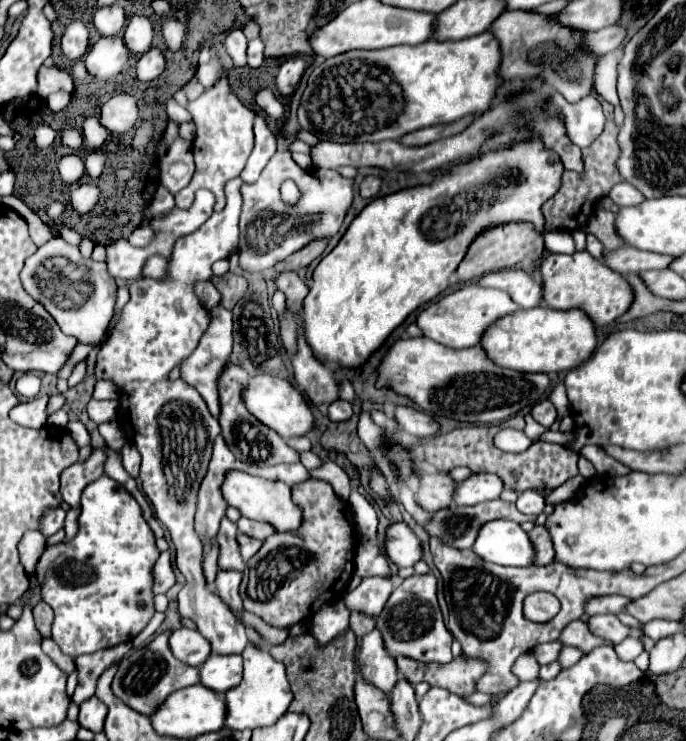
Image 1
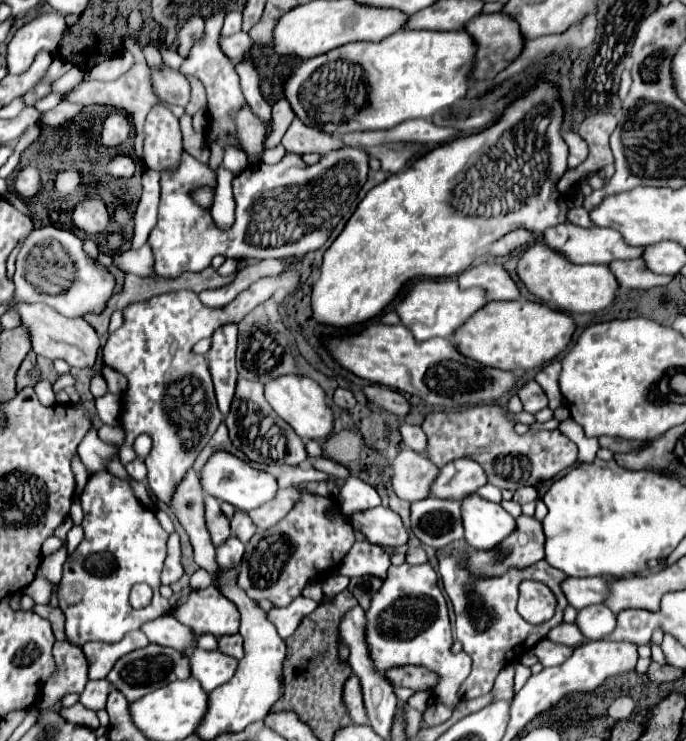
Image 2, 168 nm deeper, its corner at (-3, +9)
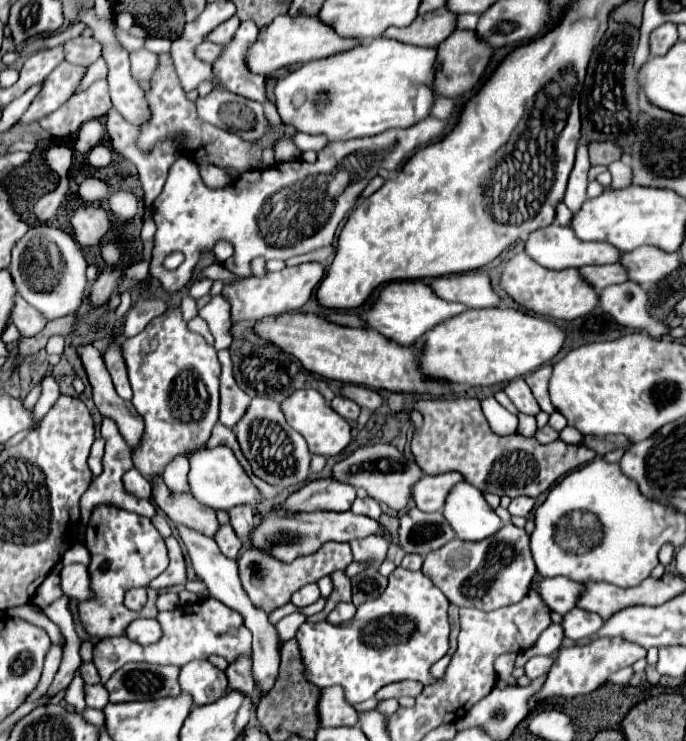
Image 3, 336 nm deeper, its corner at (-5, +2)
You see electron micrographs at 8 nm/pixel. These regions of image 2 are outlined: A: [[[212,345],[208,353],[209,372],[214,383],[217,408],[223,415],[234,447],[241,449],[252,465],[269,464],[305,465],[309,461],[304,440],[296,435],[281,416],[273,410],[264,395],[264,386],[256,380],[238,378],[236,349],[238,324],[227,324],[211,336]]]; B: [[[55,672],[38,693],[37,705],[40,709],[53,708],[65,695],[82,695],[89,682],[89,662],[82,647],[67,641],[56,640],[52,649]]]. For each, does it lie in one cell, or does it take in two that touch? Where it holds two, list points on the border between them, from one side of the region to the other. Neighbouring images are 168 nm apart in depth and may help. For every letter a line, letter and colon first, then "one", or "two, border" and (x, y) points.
A: two, border (238, 378), (234, 396), (225, 418)
B: one

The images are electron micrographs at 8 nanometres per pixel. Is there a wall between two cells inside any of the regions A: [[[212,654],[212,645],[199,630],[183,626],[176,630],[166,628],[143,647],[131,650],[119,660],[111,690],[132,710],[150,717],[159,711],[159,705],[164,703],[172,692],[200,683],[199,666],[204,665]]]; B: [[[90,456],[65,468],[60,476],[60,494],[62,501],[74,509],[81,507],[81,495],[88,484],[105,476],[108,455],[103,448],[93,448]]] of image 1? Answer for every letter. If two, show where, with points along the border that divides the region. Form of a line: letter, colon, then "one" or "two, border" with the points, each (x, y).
A: two, border (175, 630), (168, 638), (168, 645), (173, 655), (185, 663), (198, 667)
B: one

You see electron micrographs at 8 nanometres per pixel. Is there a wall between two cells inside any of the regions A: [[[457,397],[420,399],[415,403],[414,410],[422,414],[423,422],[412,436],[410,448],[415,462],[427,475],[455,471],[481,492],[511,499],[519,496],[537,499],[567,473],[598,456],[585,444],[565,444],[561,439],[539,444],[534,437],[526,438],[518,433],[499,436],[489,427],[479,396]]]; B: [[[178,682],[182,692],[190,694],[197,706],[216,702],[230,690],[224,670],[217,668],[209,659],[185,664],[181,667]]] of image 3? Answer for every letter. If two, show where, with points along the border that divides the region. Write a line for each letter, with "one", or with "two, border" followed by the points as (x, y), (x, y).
A: one
B: one

